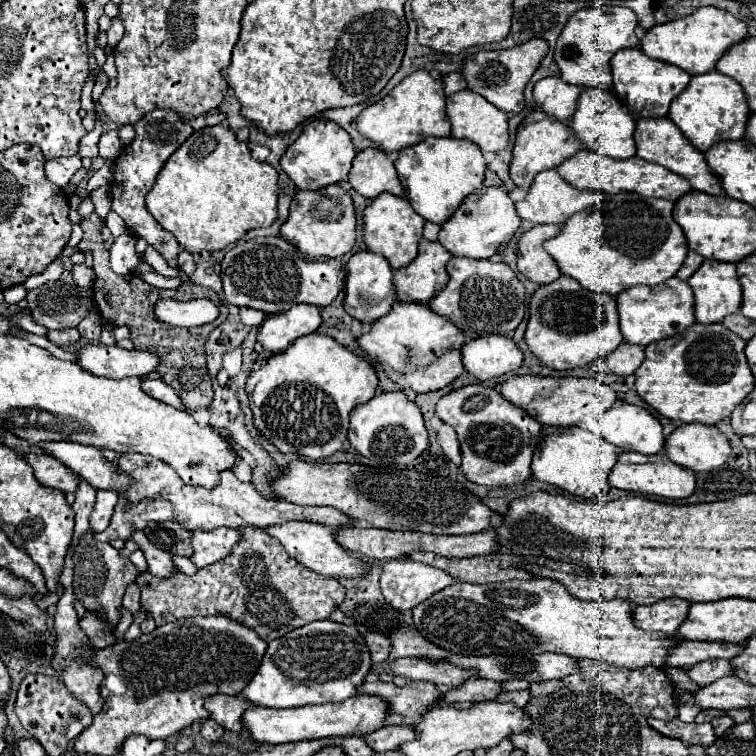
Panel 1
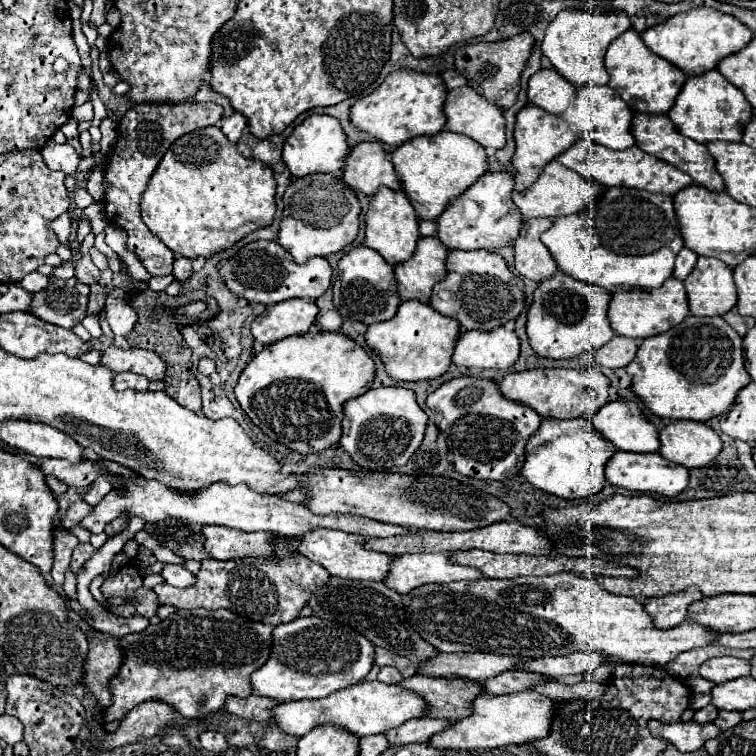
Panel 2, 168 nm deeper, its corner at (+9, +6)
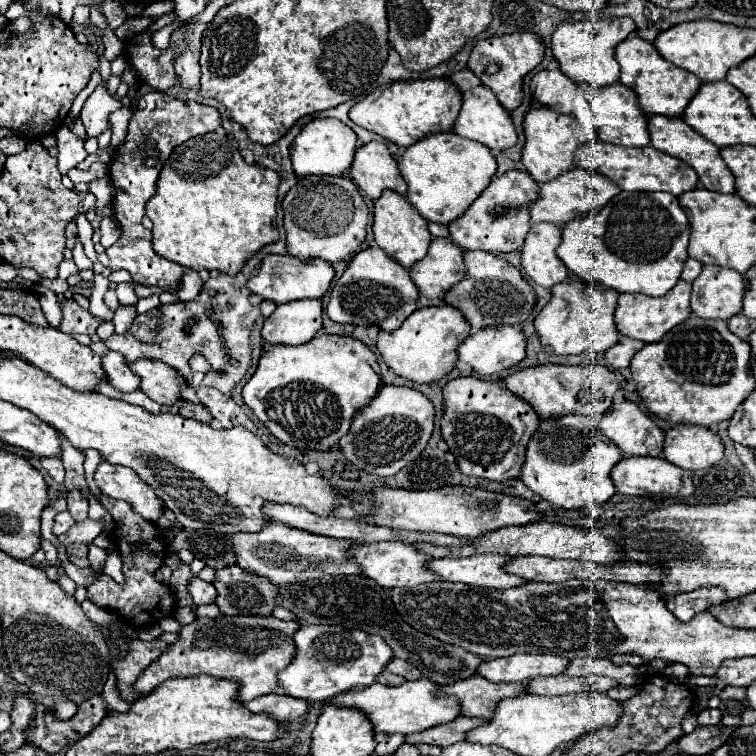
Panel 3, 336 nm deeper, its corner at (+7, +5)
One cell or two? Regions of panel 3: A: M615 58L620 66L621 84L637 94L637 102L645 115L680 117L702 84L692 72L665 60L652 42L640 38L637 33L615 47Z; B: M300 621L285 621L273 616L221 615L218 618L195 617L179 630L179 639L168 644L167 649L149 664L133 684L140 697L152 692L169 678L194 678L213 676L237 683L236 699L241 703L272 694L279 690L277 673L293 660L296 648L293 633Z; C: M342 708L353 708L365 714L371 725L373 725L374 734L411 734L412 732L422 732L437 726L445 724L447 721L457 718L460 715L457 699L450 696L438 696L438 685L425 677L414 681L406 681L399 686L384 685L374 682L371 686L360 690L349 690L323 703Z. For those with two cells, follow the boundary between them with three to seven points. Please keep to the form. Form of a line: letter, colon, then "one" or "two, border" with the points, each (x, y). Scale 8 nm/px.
A: one
B: one
C: one

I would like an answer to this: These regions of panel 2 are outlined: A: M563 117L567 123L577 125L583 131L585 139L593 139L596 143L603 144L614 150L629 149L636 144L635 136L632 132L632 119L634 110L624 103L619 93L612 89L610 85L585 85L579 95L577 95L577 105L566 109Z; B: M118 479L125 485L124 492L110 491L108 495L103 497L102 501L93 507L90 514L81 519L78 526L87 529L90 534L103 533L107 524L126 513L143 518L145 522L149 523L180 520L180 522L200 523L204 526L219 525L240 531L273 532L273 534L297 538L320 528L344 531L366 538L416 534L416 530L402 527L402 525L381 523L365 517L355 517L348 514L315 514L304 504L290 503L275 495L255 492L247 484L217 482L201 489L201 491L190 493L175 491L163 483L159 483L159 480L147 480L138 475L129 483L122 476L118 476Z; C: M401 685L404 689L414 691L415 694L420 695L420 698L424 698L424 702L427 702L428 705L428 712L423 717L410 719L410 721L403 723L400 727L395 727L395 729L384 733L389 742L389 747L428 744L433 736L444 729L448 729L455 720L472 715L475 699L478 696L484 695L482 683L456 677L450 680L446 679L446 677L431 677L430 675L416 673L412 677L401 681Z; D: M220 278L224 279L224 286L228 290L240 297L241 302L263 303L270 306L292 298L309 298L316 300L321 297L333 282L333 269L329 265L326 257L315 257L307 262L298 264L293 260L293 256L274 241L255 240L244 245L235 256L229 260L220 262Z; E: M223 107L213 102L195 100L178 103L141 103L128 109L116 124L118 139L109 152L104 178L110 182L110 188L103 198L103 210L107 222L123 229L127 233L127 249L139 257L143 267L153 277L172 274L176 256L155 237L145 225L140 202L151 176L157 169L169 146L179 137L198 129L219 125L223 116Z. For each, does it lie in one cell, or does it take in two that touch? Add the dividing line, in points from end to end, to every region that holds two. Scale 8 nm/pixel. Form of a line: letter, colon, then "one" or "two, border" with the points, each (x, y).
A: one
B: one
C: two, border (425, 716), (446, 718), (452, 721)
D: one
E: one

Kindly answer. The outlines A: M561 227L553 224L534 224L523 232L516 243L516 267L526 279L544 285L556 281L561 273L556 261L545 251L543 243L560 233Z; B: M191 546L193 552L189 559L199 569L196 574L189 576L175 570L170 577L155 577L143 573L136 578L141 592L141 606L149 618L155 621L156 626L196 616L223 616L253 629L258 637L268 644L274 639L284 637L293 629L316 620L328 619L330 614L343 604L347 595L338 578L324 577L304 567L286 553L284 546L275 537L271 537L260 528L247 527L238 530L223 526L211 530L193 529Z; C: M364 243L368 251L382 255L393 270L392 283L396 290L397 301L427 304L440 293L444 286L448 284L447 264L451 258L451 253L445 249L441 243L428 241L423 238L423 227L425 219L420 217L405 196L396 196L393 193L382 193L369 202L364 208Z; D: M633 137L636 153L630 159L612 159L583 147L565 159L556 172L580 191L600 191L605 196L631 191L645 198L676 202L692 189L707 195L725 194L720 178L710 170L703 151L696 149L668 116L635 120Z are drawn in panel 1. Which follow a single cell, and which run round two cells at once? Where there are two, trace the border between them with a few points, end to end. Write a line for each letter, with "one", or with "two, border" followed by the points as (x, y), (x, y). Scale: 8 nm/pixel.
A: one
B: two, border (240, 530), (239, 538), (229, 553), (215, 562), (202, 566), (199, 570)
C: two, border (422, 237), (419, 241), (415, 257), (408, 264), (393, 270)
D: two, border (635, 156), (637, 155), (655, 162), (683, 176), (692, 188)

